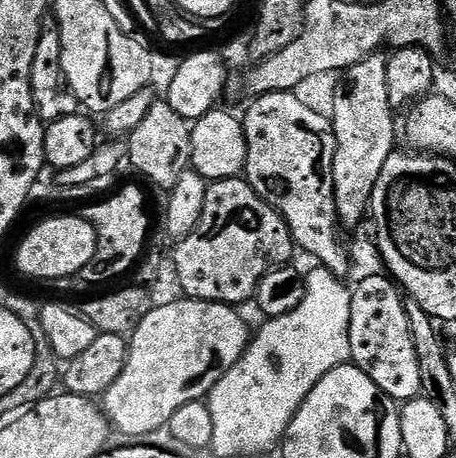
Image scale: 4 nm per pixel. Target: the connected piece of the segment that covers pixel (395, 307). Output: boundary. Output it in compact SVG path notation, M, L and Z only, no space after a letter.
M369 274L358 286L352 287L349 329L351 362L371 376L371 380L375 380L388 398L404 404L421 393L419 356L415 356L415 344L411 341L411 324L405 311L406 299L392 277L381 274Z

